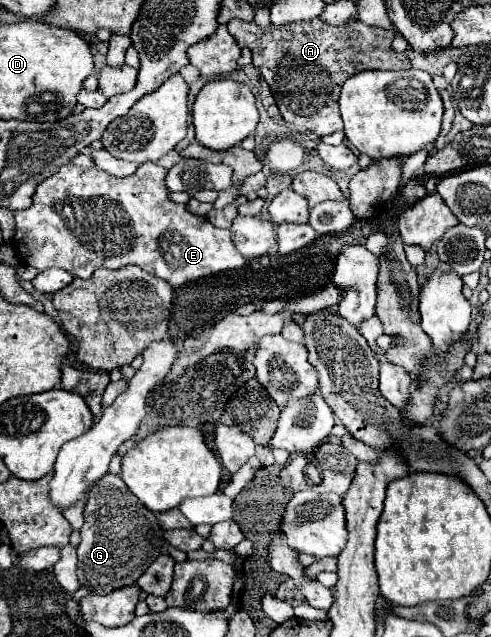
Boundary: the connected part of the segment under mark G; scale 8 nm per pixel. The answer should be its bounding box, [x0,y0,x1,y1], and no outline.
[73,474,165,600]

